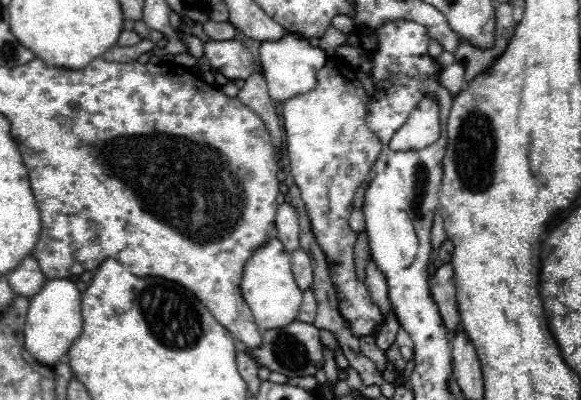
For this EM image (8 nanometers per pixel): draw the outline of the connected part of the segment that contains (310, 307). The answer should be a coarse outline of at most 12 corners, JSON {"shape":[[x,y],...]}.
{"shape":[[304,290],[304,300],[298,318],[314,322],[316,298],[312,290]]}

